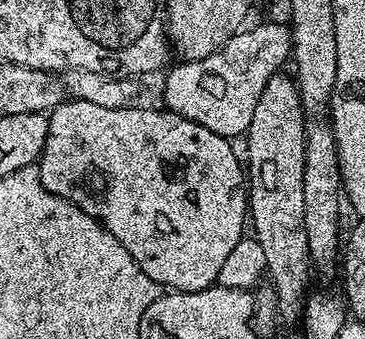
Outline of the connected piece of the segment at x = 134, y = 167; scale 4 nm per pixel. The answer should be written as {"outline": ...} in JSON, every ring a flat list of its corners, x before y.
{"outline":[[64,99,63,103,55,107,47,116,45,146,37,161,39,177,45,190,60,196,62,200,69,201,70,204,76,204,82,212,93,217,101,227,109,230,109,234,113,234,113,238,117,238,117,242,121,242,121,246,129,250,137,266,145,274,149,274,153,282,157,282,164,289,176,292,205,290,218,281,221,266,225,266,229,254,233,254,240,247,238,244,243,236,243,224,245,228,249,220,249,188,245,183,245,168,241,163,240,153,238,156,231,149,232,141,228,137,213,134,213,130,205,130,205,126,197,122,189,122,189,118,181,118,176,112,166,110,158,112,155,108,135,107,105,110,105,106,97,106,93,102]]}

